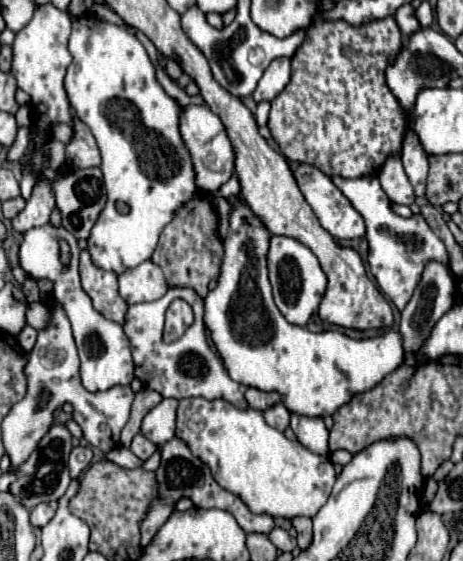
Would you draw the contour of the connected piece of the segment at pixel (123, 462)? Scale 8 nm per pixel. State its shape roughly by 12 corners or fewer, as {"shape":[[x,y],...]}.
{"shape":[[125,446],[109,450],[105,458],[121,468],[139,468],[141,460]]}

